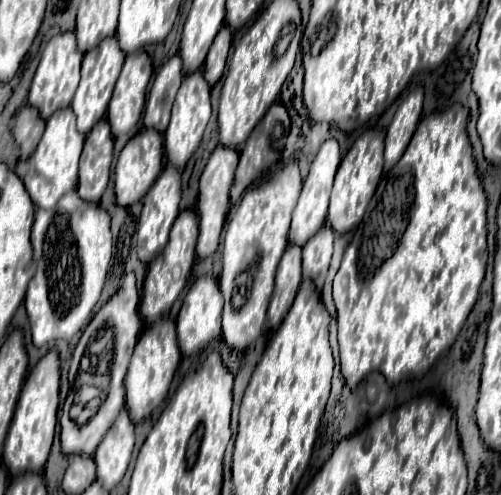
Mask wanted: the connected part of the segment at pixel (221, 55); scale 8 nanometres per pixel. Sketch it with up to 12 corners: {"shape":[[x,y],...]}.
{"shape":[[222,27],[204,63],[210,87],[222,77],[232,33]]}

